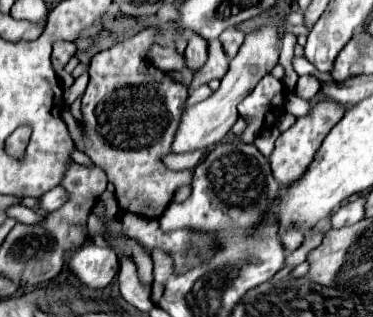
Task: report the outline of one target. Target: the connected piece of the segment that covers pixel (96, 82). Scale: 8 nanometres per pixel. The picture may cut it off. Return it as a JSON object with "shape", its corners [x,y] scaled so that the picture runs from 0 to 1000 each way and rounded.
{"shape":[[[375,98],[359,117],[284,161],[257,167],[241,192],[241,262],[231,274],[231,293],[220,300],[214,331],[220,382],[204,382],[188,344],[166,356],[166,375],[177,369],[177,394],[204,451],[204,470],[231,483],[252,508],[252,521],[263,521],[284,546],[290,571],[311,590],[311,628],[322,659],[375,685],[424,691],[440,672],[440,659],[461,640],[472,596],[515,577],[520,533],[461,539],[434,508],[434,495],[461,483],[456,464],[499,338],[504,287],[488,268],[472,268],[466,256],[440,243],[440,230],[402,199],[391,161],[408,136],[413,136],[413,98]]]}

